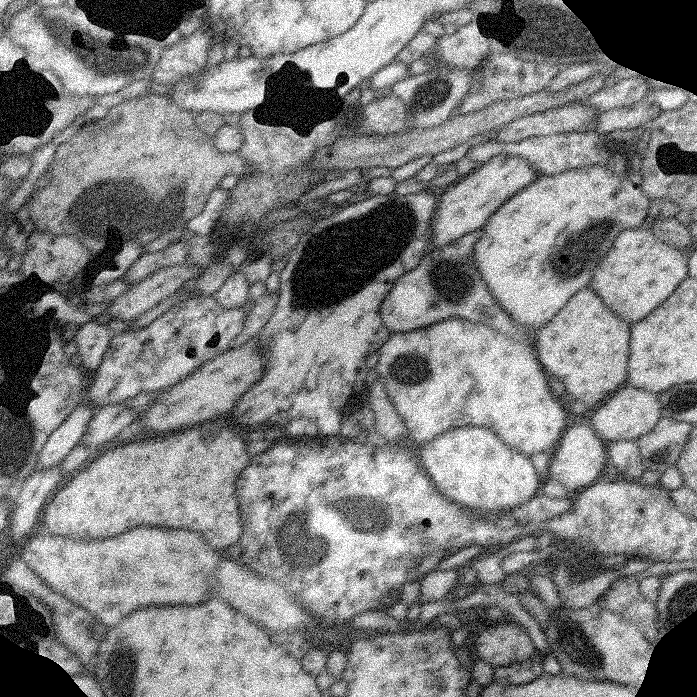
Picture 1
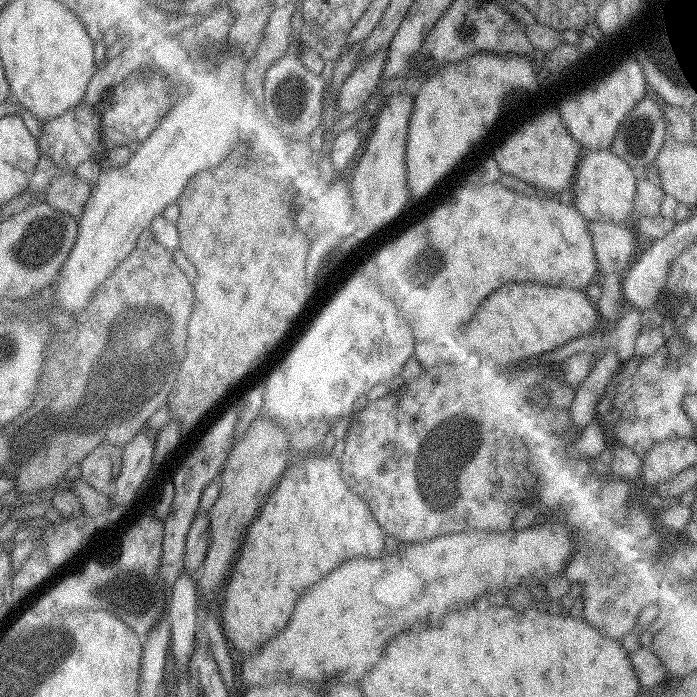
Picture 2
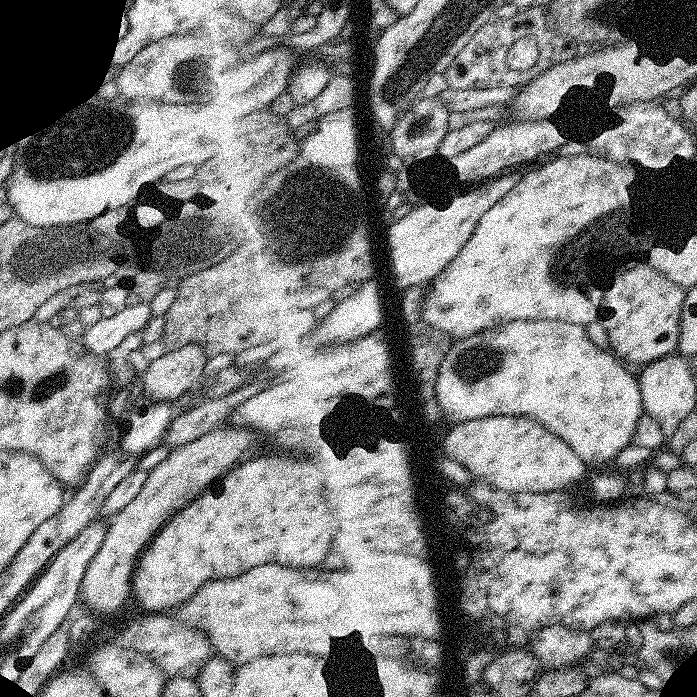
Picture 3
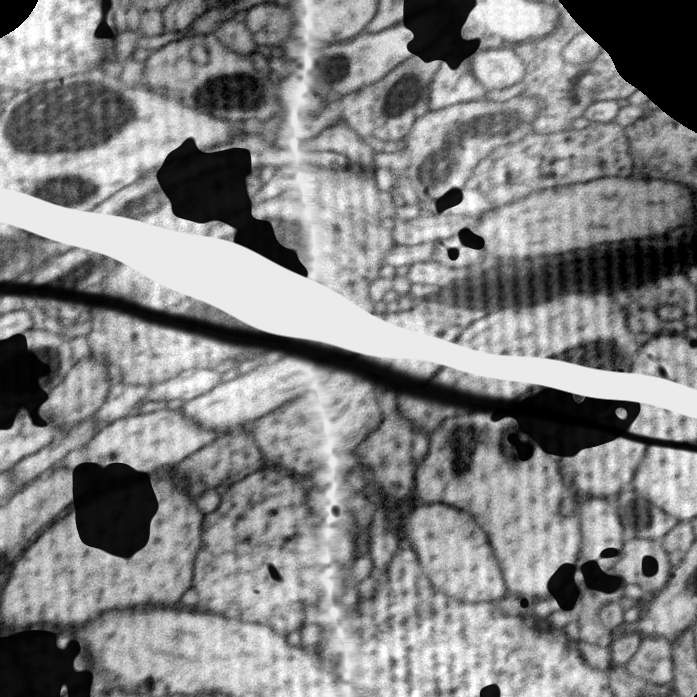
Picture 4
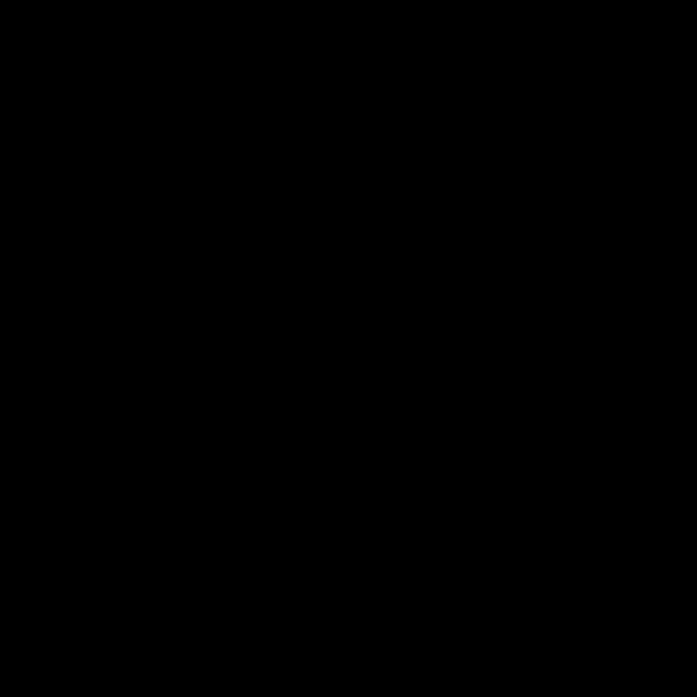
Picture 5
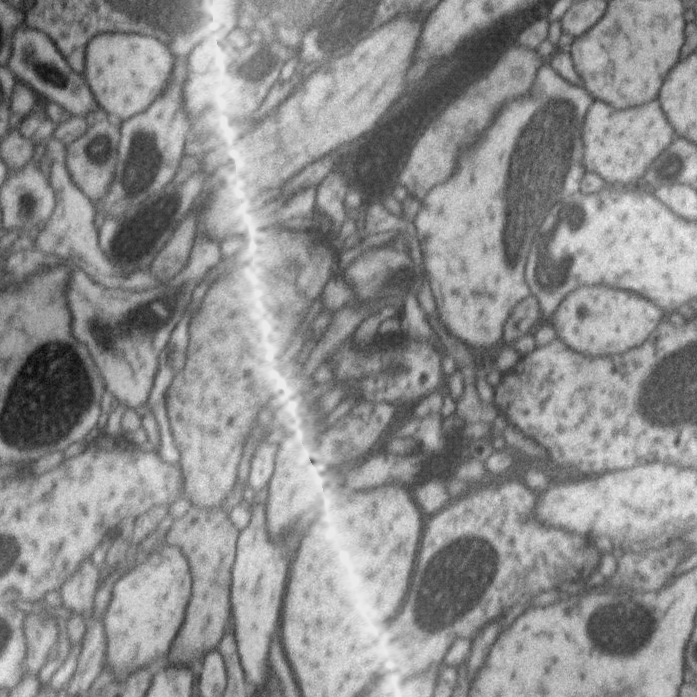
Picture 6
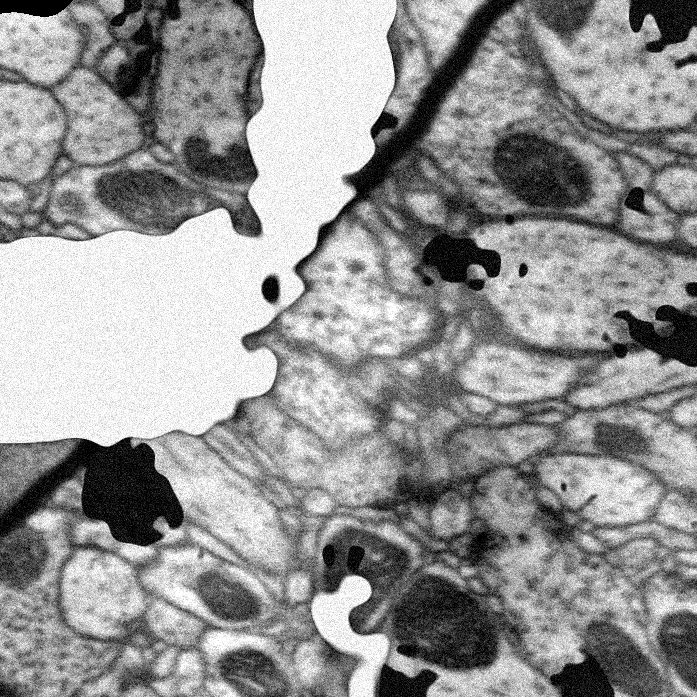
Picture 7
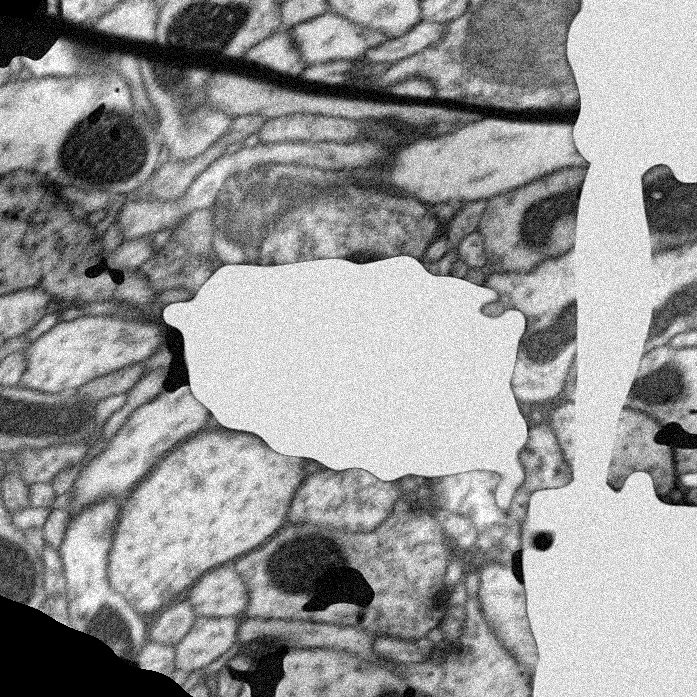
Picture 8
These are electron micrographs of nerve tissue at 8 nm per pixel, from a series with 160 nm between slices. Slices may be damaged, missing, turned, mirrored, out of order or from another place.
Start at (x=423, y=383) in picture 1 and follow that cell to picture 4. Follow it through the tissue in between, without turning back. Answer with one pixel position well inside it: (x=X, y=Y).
(x=501, y=474)

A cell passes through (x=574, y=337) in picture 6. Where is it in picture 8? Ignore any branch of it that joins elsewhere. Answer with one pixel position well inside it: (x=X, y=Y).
(x=635, y=457)

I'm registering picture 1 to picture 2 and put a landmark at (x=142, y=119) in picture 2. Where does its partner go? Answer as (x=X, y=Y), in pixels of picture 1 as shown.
(x=288, y=31)

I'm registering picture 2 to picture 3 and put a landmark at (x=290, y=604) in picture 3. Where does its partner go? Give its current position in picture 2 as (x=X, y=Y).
(x=393, y=598)

